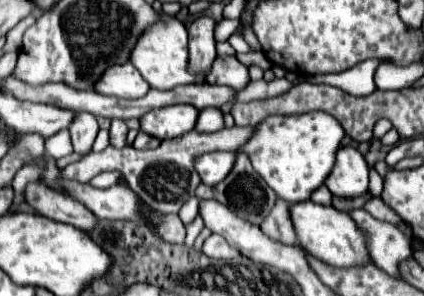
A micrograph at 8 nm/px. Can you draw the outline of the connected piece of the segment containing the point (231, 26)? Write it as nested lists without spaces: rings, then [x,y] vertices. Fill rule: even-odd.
[[[228,18],[220,20],[220,22],[218,22],[218,26],[216,26],[216,30],[214,30],[216,40],[218,40],[218,42],[228,40],[228,38],[238,30],[238,22],[240,22],[240,20],[228,20]]]

